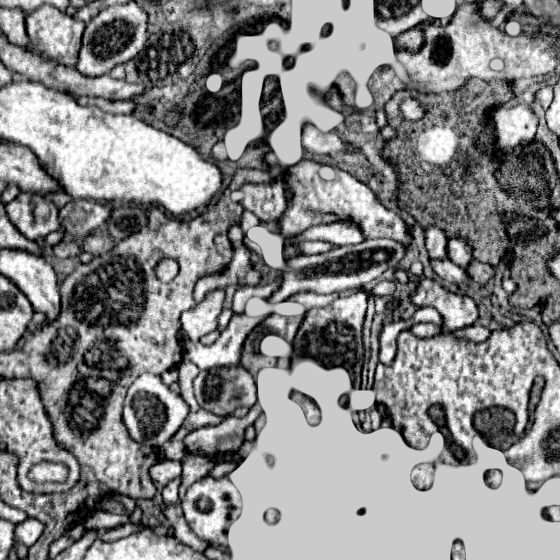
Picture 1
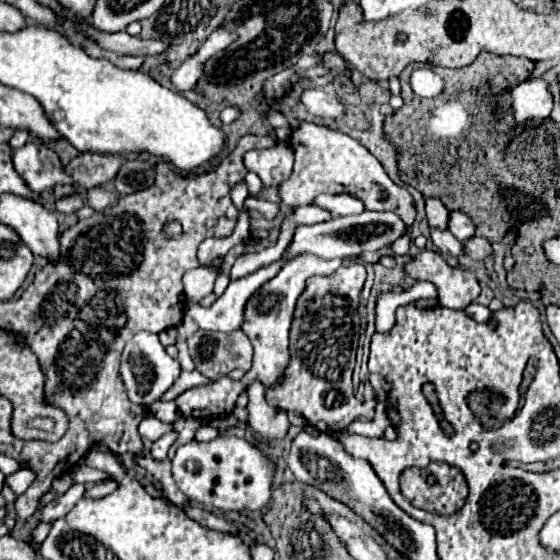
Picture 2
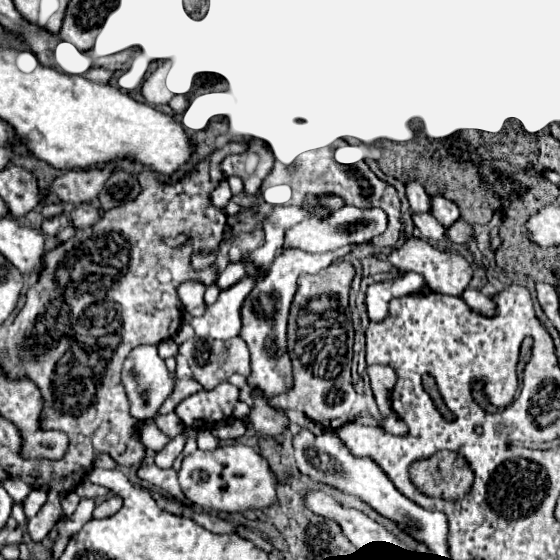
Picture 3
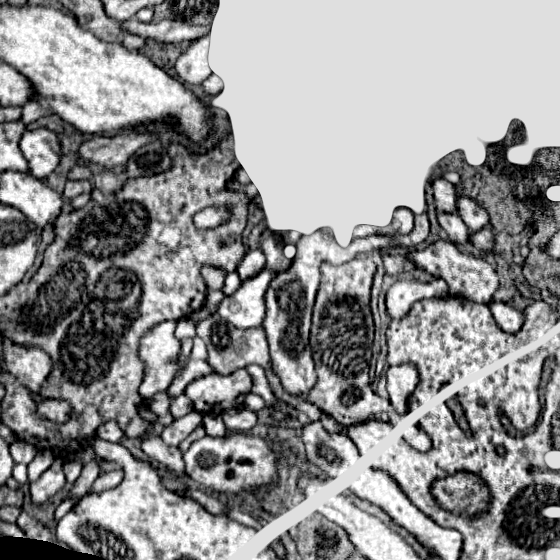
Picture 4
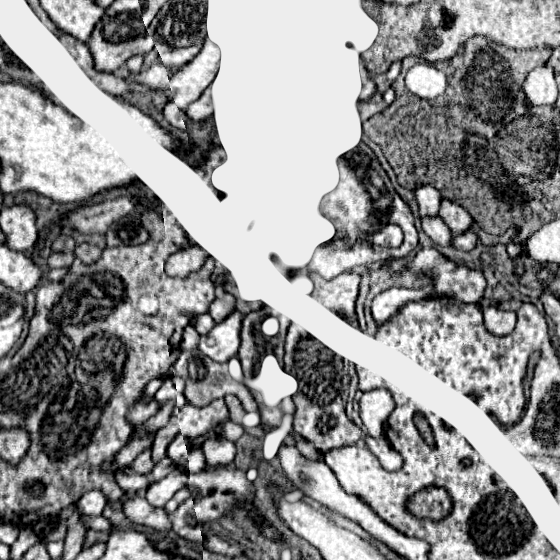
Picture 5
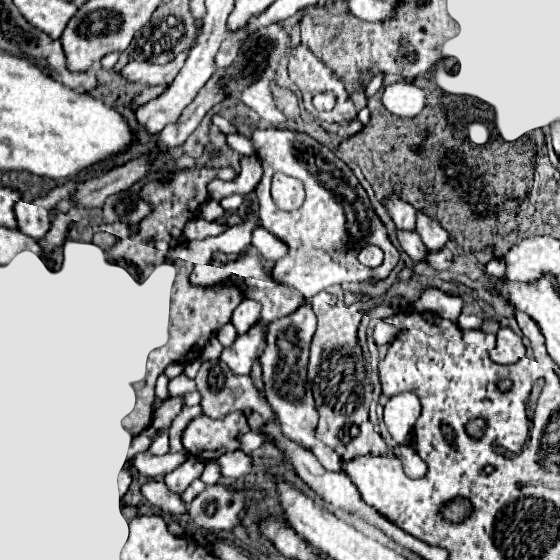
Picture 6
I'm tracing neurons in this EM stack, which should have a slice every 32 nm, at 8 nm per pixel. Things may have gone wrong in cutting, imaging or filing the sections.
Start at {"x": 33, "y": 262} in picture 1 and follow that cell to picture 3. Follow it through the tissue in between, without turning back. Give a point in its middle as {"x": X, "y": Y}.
{"x": 23, "y": 247}

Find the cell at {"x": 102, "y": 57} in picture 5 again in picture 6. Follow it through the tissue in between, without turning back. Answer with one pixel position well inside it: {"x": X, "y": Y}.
{"x": 106, "y": 24}

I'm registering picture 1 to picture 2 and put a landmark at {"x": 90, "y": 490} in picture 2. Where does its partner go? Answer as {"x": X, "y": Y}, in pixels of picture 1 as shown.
{"x": 104, "y": 537}

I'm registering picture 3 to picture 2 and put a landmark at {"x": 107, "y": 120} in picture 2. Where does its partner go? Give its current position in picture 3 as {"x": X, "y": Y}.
{"x": 85, "y": 136}

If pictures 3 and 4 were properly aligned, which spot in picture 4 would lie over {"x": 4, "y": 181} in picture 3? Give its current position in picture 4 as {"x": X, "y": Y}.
{"x": 30, "y": 140}

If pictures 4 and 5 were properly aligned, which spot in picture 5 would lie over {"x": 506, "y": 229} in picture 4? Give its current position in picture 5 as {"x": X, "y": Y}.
{"x": 491, "y": 230}

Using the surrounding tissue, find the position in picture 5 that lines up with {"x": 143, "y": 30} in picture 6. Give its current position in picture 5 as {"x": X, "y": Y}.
{"x": 165, "y": 12}

